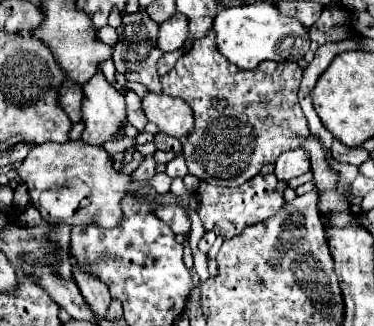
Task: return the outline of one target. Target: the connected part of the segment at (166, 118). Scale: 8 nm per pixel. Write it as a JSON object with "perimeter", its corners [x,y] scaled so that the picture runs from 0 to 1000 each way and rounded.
{"perimeter":[[[393,285],[382,298],[382,340],[398,371],[409,371],[430,408],[468,426],[495,426],[521,390],[521,359],[511,328],[479,304],[436,285]]]}

